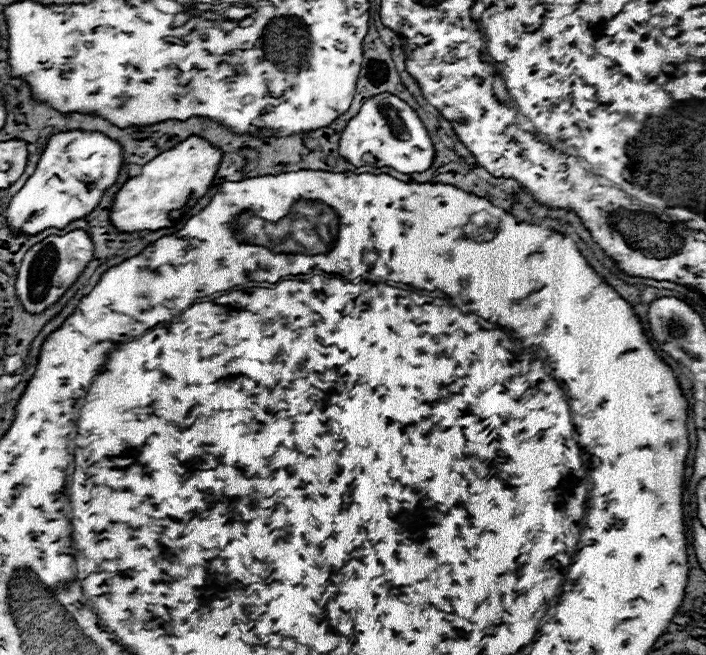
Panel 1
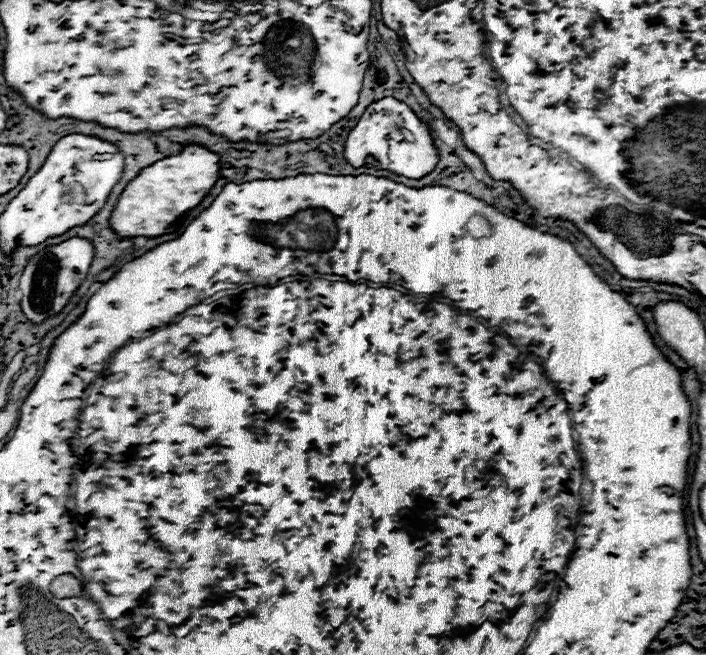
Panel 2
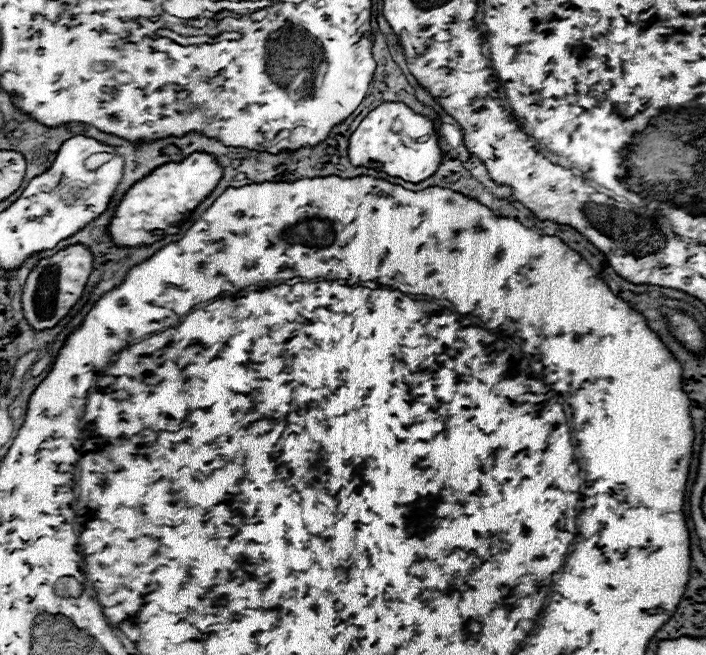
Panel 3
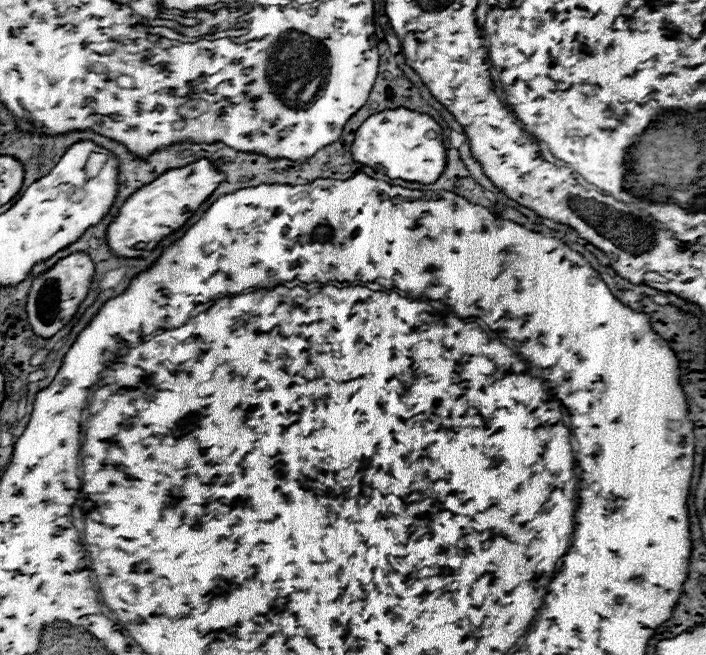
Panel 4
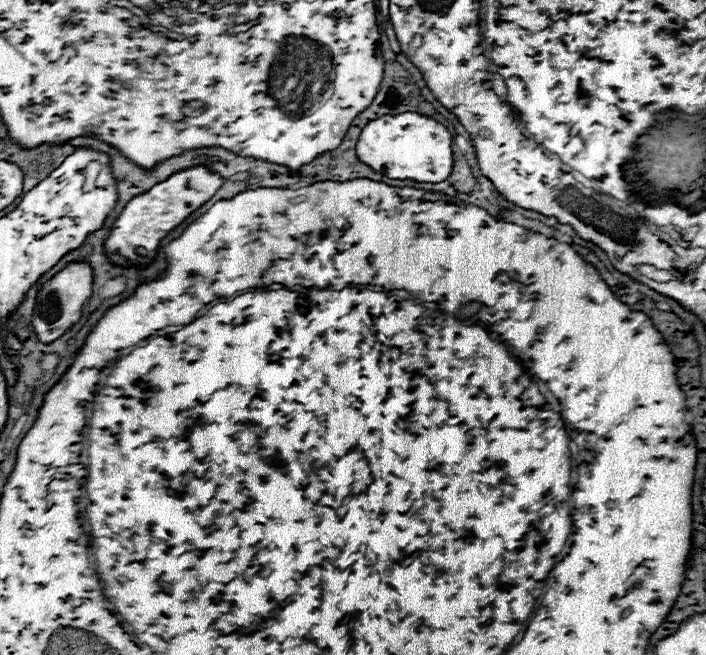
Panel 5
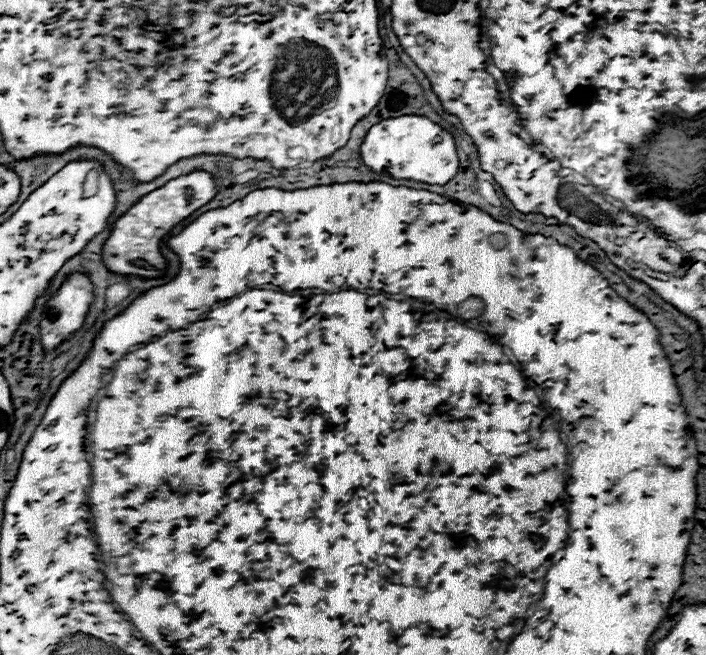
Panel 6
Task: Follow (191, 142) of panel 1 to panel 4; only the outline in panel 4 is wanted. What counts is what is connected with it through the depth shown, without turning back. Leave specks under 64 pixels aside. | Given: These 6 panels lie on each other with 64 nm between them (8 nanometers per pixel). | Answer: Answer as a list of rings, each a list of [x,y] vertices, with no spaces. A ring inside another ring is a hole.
[[[196,160],[194,164],[186,164],[186,168],[170,168],[170,172],[164,172],[126,198],[116,220],[108,226],[108,246],[114,254],[128,258],[140,254],[140,244],[148,246],[150,252],[164,236],[182,228],[190,214],[198,210],[198,206],[218,188],[222,180],[224,172],[218,172],[210,160]]]

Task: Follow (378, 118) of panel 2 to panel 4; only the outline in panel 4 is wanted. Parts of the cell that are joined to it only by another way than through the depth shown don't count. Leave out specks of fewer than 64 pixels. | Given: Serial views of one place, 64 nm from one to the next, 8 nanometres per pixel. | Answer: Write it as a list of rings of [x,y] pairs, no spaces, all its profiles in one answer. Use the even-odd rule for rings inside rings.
[[[408,108],[382,110],[368,116],[352,142],[352,160],[384,172],[390,178],[402,178],[406,182],[434,182],[446,168],[446,148],[442,128],[428,116]]]

